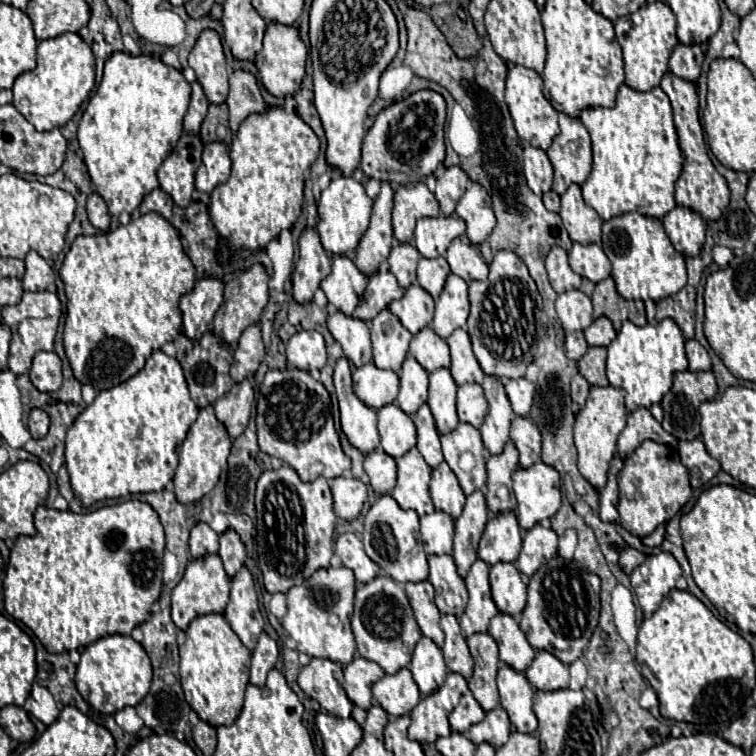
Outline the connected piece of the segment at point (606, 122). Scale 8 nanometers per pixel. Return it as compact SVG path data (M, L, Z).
M627 85L619 87L613 109L585 109L581 123L593 141L593 171L583 183L583 199L603 221L625 213L663 219L675 209L673 187L683 169L669 97L661 87L639 93Z

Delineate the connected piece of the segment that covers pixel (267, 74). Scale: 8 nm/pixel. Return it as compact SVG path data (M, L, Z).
M269 23L267 31L265 31L265 39L263 39L263 49L255 57L255 65L259 69L263 87L275 97L297 95L303 85L303 79L305 79L305 63L307 63L307 49L305 49L303 41L299 39L297 29Z

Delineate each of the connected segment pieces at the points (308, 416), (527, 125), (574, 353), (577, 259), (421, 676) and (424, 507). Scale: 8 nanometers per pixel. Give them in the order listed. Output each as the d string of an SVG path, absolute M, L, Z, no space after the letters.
M297 367L267 371L257 399L257 437L259 447L267 455L289 463L303 481L313 481L319 475L331 479L351 469L351 459L343 453L339 435L331 415L331 399L321 381Z
M521 65L511 67L509 75L507 75L505 101L509 105L513 125L515 125L515 131L519 135L521 143L547 151L549 145L553 143L553 137L557 137L557 133L559 133L559 125L557 125L557 111L551 107L551 103L543 95L541 77L533 69L527 69L527 67L521 67Z
M575 331L571 335L567 335L567 341L565 341L565 351L567 351L567 357L573 359L573 361L579 361L585 353L587 353L589 345L583 337L581 331Z
M573 243L573 249L569 251L569 265L577 275L593 283L599 283L611 275L609 259L599 245Z
M421 637L413 649L409 671L413 673L413 679L423 695L439 689L447 677L447 665L441 647L435 645L429 637Z
M417 447L401 455L397 459L397 485L393 489L395 501L403 509L413 509L419 515L435 511L429 497L429 475L431 467L425 463Z

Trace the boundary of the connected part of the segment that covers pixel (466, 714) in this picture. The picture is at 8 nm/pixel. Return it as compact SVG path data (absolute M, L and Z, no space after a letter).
M467 691L459 705L449 713L449 723L451 723L451 729L453 731L459 731L459 733L467 733L469 727L473 723L479 723L481 719L485 717L485 711L481 709L481 705L475 701L475 697Z

